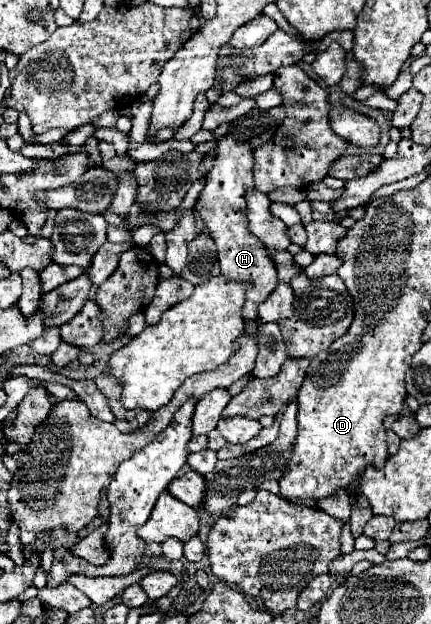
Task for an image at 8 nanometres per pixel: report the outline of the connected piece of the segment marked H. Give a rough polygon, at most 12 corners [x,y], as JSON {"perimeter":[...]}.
{"perimeter":[[218,140],[194,212],[226,280],[252,282],[244,322],[278,284],[276,264],[248,230],[252,150]]}

